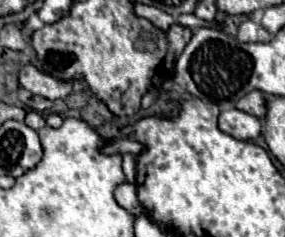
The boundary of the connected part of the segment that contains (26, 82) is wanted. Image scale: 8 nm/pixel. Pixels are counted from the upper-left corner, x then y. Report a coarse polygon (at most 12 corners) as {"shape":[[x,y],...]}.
{"shape":[[22,66],[18,82],[34,96],[66,98],[72,82],[60,82],[36,66]]}

